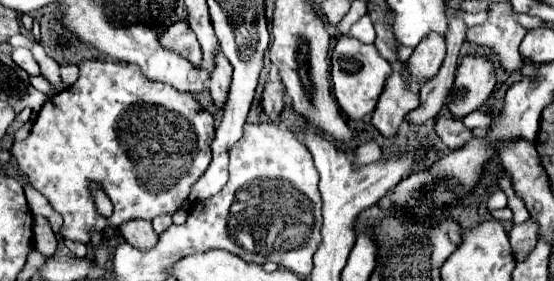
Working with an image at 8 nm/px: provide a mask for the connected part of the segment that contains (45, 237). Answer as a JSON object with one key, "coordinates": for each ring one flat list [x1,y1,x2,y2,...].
{"coordinates":[[34,217,34,245,44,257,52,257,56,253,58,237,44,217]]}

